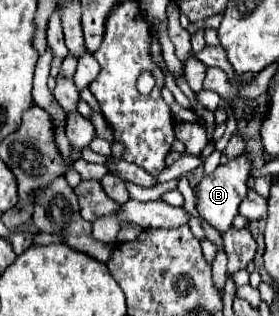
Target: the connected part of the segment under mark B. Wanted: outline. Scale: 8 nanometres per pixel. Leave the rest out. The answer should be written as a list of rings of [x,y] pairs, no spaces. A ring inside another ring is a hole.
[[[242,154],[240,158],[236,158],[234,162],[226,162],[222,166],[218,166],[212,174],[204,176],[202,182],[196,186],[196,210],[200,214],[200,218],[204,222],[208,222],[214,230],[218,230],[220,234],[224,234],[226,230],[232,228],[232,220],[238,214],[238,206],[242,202],[242,198],[246,196],[246,180],[250,174],[250,158],[246,154]]]

